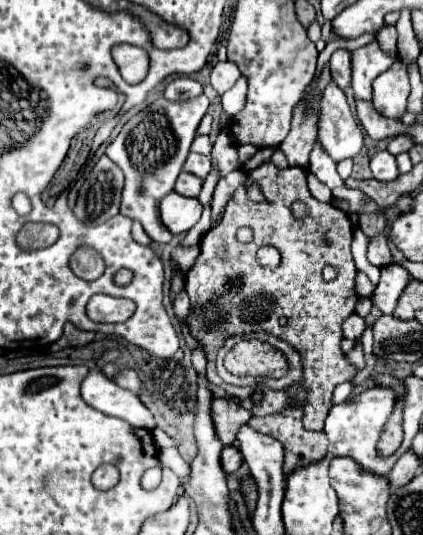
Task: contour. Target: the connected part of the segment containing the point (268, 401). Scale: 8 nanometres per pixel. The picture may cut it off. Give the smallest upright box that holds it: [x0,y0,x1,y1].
[184,163,360,475]

